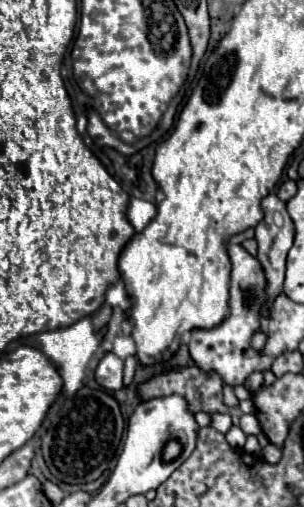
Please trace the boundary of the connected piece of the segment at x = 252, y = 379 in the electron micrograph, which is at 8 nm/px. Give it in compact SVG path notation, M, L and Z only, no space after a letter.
M255 370L251 376L247 376L245 388L247 388L249 392L257 392L261 386L263 386L263 372L261 372L261 370Z

